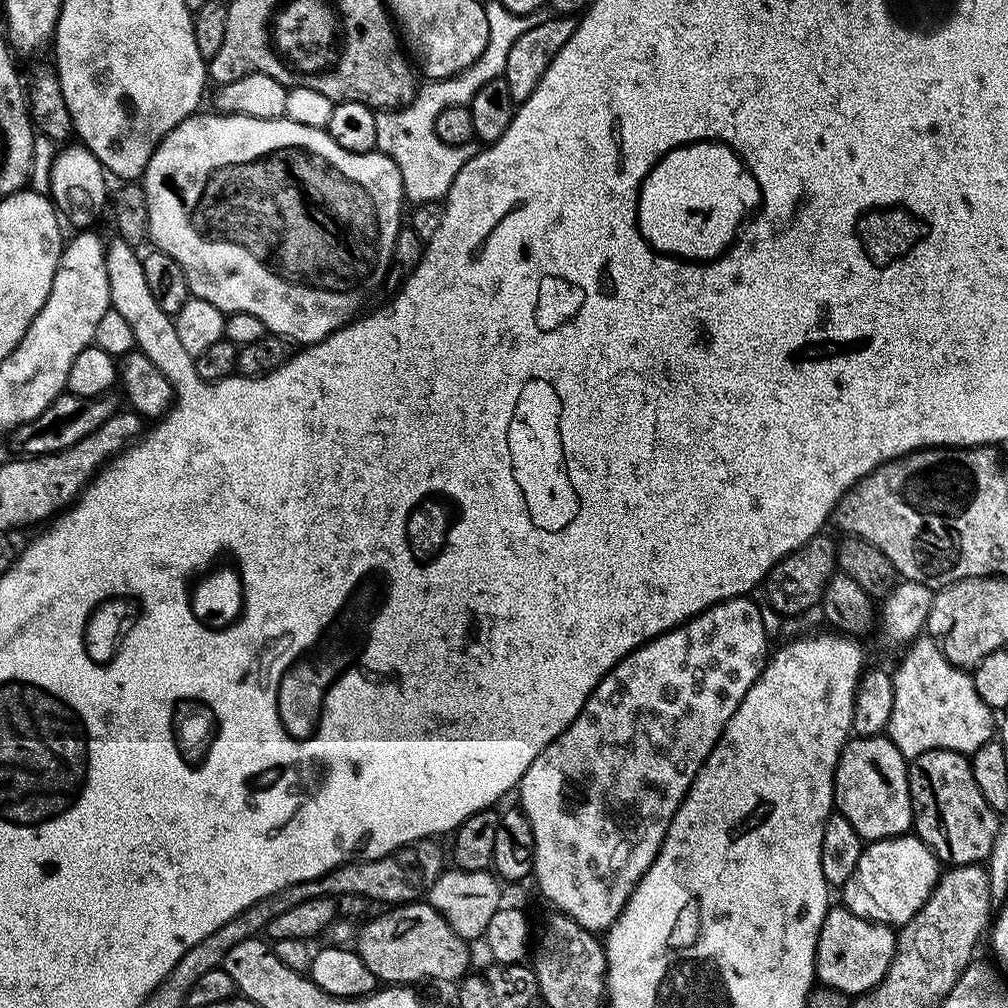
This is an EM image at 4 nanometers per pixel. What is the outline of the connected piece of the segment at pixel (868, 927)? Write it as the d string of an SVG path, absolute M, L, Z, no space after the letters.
M843 906L829 907L816 943L815 979L849 998L861 996L882 982L896 953L896 938L897 933L889 925L858 918Z

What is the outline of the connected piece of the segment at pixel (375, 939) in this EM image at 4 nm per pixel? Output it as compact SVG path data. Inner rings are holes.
M422 900L411 901L383 912L386 913L368 921L361 930L359 927L354 940L354 950L366 962L366 966L369 967L377 981L394 986L418 984L418 981L424 978L455 983L467 975L470 962L469 943L456 935L445 919L431 905Z

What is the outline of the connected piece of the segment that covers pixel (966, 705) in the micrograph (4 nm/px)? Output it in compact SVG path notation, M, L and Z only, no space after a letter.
M932 636L916 637L906 651L900 666L893 671L894 709L886 729L905 759L934 749L950 749L971 756L995 737L995 715L979 698L971 675L954 667Z

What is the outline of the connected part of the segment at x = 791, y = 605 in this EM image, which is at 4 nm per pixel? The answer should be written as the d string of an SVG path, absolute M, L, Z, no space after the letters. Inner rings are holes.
M817 534L798 550L783 556L768 572L768 578L762 585L762 592L768 595L768 604L784 616L800 616L803 612L815 609L824 597L830 578L837 571L837 541L825 534Z

